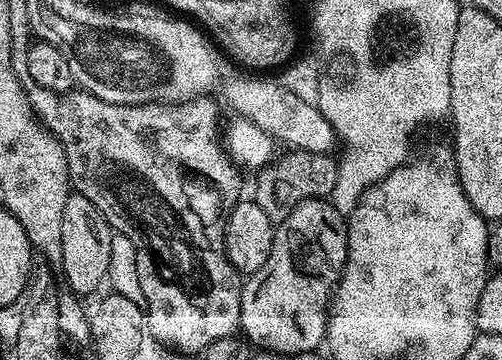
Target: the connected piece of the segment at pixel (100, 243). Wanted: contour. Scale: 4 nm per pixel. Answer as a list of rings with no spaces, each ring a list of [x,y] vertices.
[[[75,192],[69,193],[66,200],[66,209],[62,211],[62,268],[64,269],[63,281],[68,281],[68,286],[76,294],[92,294],[99,288],[108,277],[108,269],[110,268],[110,240],[114,231],[112,226],[102,216],[102,212],[98,212],[98,208],[94,204],[90,204],[90,200],[86,200],[86,196]]]

